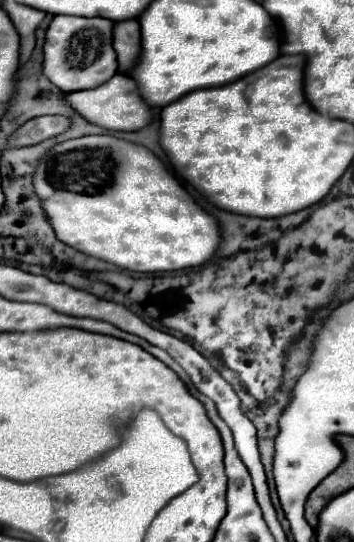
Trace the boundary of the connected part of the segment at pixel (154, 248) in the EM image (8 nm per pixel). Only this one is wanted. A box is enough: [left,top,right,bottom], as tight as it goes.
[32,135,220,273]

